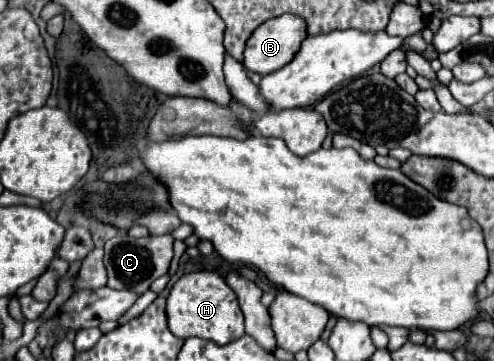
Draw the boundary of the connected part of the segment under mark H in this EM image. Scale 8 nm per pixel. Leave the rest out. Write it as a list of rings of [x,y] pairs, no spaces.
[[[195,271],[183,275],[171,289],[167,297],[167,317],[169,329],[175,337],[189,339],[201,337],[207,341],[215,341],[219,345],[227,345],[239,337],[243,337],[243,313],[237,303],[237,295],[225,283],[225,279],[213,271]]]

